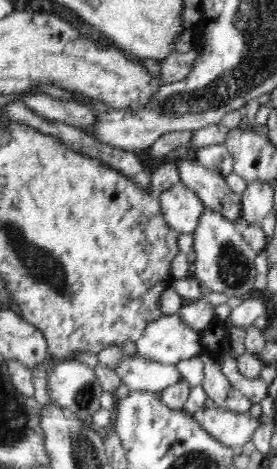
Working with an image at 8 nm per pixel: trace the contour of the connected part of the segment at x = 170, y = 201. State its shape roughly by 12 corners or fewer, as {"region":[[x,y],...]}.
{"region":[[180,182],[158,199],[170,228],[192,233],[204,206]]}

